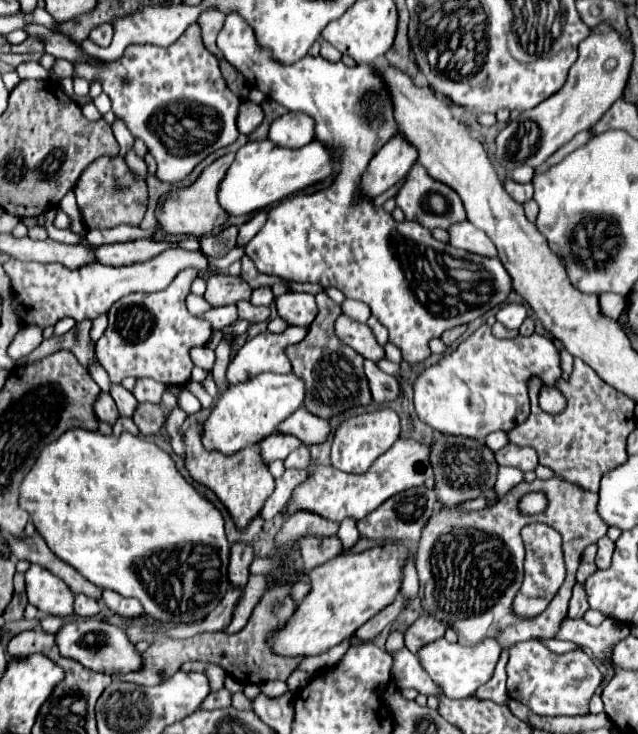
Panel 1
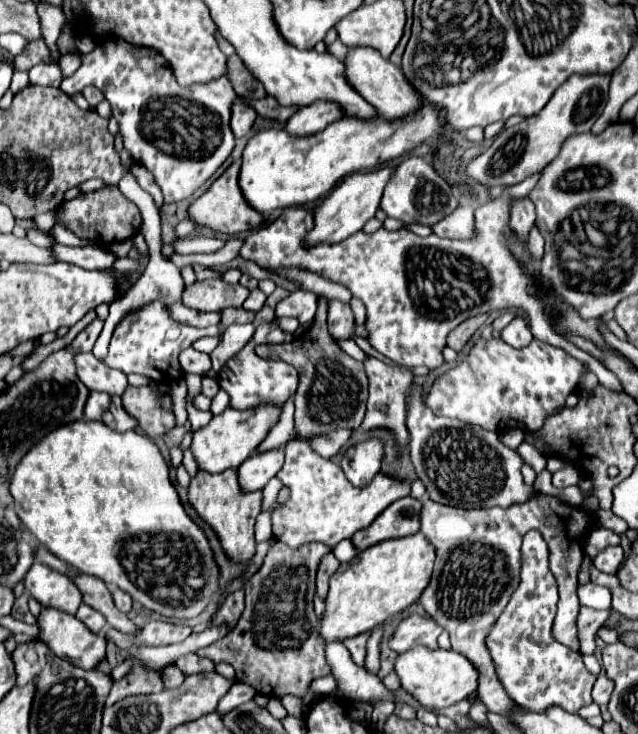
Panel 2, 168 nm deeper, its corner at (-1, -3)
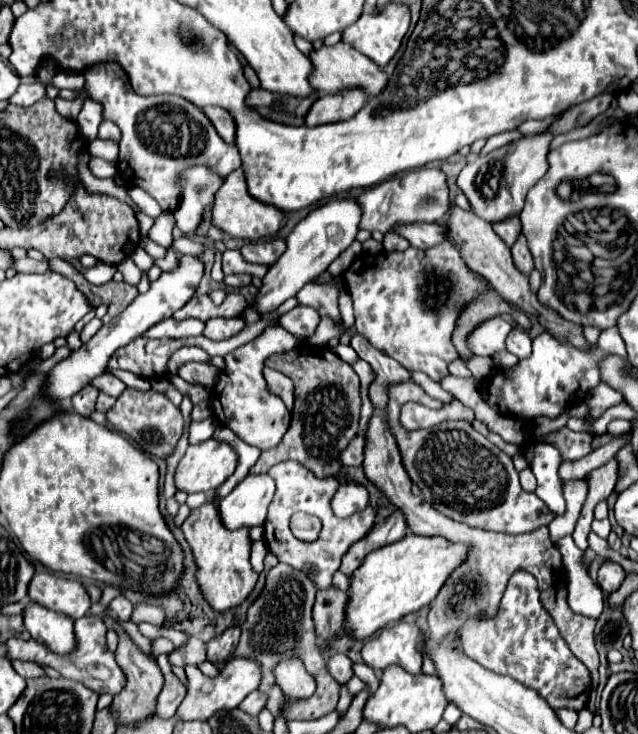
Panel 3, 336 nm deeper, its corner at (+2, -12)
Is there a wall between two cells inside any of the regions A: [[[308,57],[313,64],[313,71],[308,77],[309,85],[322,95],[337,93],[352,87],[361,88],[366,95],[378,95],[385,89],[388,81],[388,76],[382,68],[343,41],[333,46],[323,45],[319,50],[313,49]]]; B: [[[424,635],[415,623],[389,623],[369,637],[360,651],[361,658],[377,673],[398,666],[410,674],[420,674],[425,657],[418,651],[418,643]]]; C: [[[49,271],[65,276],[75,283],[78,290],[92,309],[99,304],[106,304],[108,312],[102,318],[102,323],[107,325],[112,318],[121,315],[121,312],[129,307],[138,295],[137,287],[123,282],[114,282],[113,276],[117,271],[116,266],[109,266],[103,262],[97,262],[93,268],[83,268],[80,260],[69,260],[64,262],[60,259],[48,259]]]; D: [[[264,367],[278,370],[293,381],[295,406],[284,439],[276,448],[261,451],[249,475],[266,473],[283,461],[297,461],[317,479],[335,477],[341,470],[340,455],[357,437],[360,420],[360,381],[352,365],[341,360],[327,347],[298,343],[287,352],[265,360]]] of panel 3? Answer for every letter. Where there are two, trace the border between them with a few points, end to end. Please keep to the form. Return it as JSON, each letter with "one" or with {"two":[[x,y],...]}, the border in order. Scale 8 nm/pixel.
{"A":"one","B":"one","C":{"two":[[68,263],[73,265],[94,285],[111,281]]},"D":"one"}

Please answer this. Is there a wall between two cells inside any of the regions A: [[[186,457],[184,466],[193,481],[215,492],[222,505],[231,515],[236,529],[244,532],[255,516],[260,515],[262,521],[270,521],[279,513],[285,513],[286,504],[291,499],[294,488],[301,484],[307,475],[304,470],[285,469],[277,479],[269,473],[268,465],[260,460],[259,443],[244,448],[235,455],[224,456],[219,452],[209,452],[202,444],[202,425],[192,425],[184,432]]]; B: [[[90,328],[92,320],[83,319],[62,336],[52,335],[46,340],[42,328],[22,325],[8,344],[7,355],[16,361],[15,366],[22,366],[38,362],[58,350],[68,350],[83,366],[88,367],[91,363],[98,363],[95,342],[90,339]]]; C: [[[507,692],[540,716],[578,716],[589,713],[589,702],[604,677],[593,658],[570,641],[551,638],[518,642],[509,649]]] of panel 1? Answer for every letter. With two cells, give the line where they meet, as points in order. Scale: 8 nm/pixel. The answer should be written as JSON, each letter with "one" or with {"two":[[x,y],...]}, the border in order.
{"A":{"two":[[275,479],[274,488],[264,501],[260,514]]},"B":{"two":[[43,338],[26,356],[16,361]]},"C":{"two":[[537,639],[556,653],[564,653],[579,648]]}}

